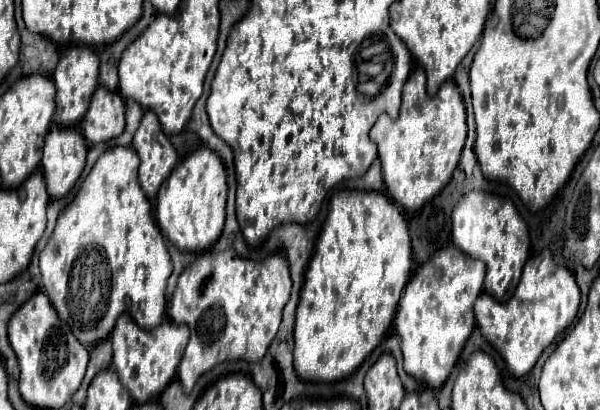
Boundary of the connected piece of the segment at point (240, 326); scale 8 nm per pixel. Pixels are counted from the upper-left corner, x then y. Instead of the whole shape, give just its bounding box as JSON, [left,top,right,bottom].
[169,250,291,393]

